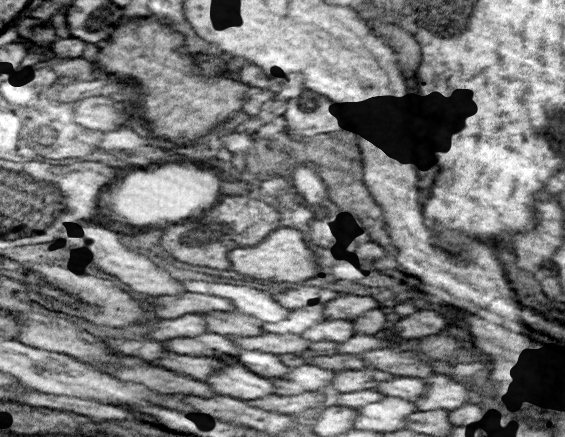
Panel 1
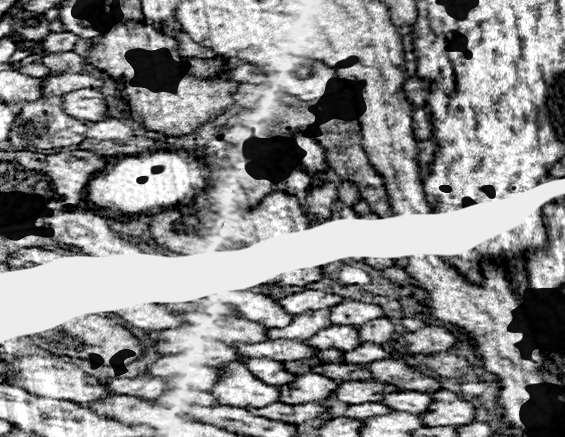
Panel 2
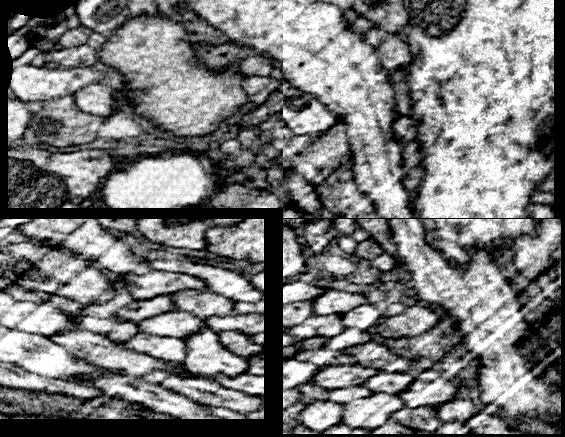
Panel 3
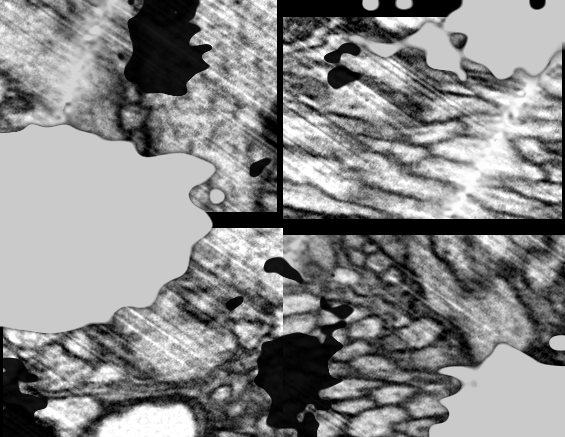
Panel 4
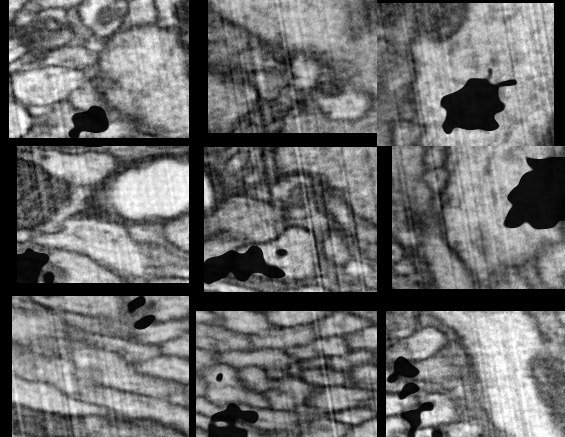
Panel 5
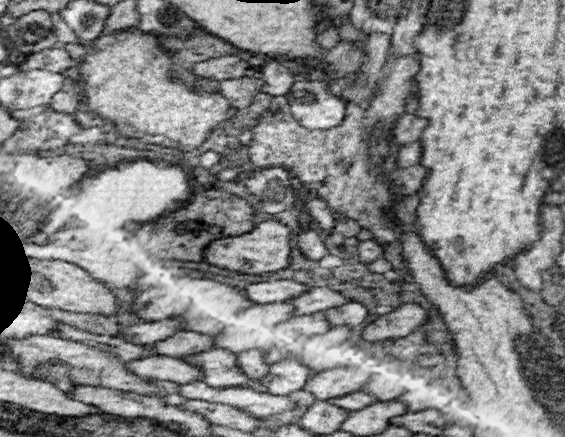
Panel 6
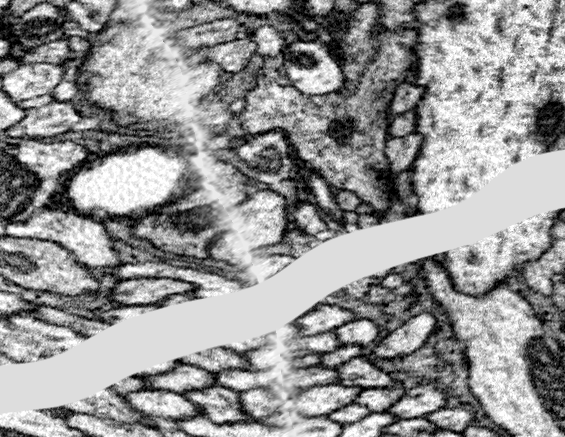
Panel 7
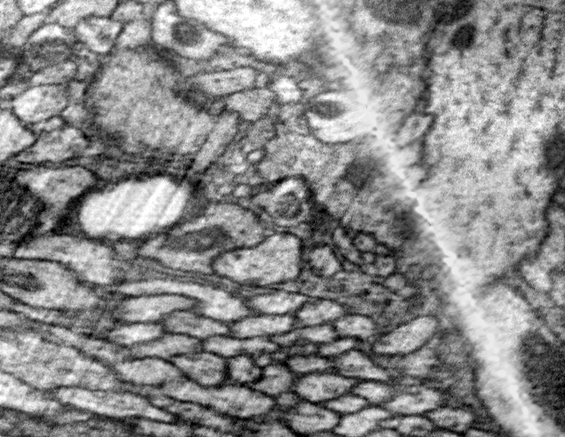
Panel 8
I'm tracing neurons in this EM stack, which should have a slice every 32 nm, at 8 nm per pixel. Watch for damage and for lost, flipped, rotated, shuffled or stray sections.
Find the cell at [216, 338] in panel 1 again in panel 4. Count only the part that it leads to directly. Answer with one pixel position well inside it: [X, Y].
[461, 150]

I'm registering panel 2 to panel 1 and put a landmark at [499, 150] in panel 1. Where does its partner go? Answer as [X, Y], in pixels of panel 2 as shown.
[500, 130]

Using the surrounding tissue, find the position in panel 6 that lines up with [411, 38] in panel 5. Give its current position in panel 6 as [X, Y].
[414, 31]

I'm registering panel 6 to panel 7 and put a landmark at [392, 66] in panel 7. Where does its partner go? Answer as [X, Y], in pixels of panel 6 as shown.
[397, 99]

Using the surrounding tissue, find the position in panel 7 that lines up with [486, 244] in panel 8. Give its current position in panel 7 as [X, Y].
[492, 254]

